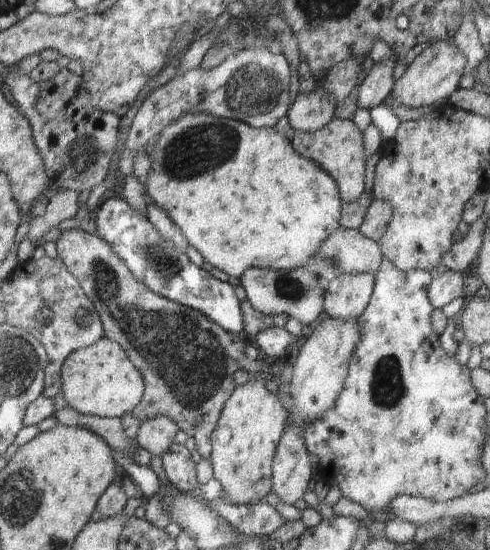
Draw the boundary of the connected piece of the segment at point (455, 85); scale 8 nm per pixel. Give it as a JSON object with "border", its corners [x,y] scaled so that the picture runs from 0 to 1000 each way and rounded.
{"border":[[[922,73],[890,75],[873,84],[861,98],[841,109],[814,145],[802,151],[798,171],[802,193],[829,193],[835,198],[886,191],[892,184],[906,187],[937,160],[937,151],[951,120],[947,98]]]}

